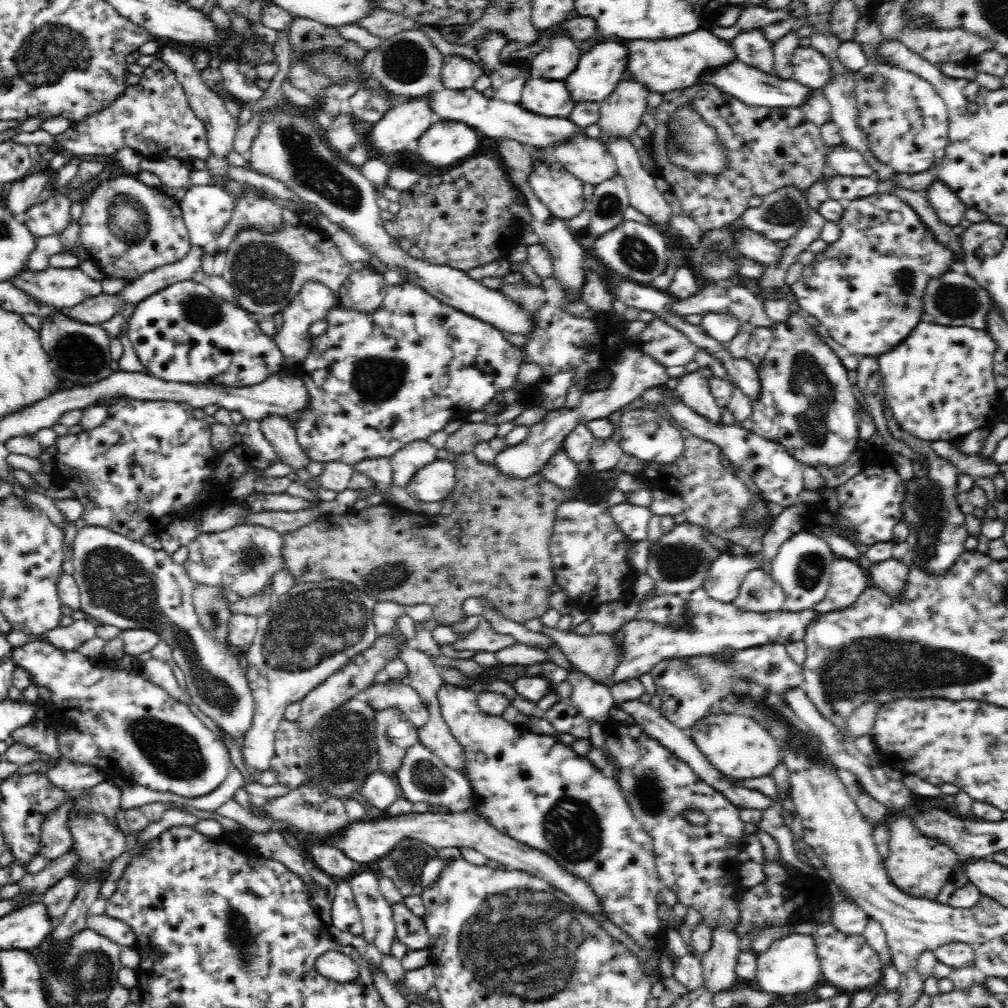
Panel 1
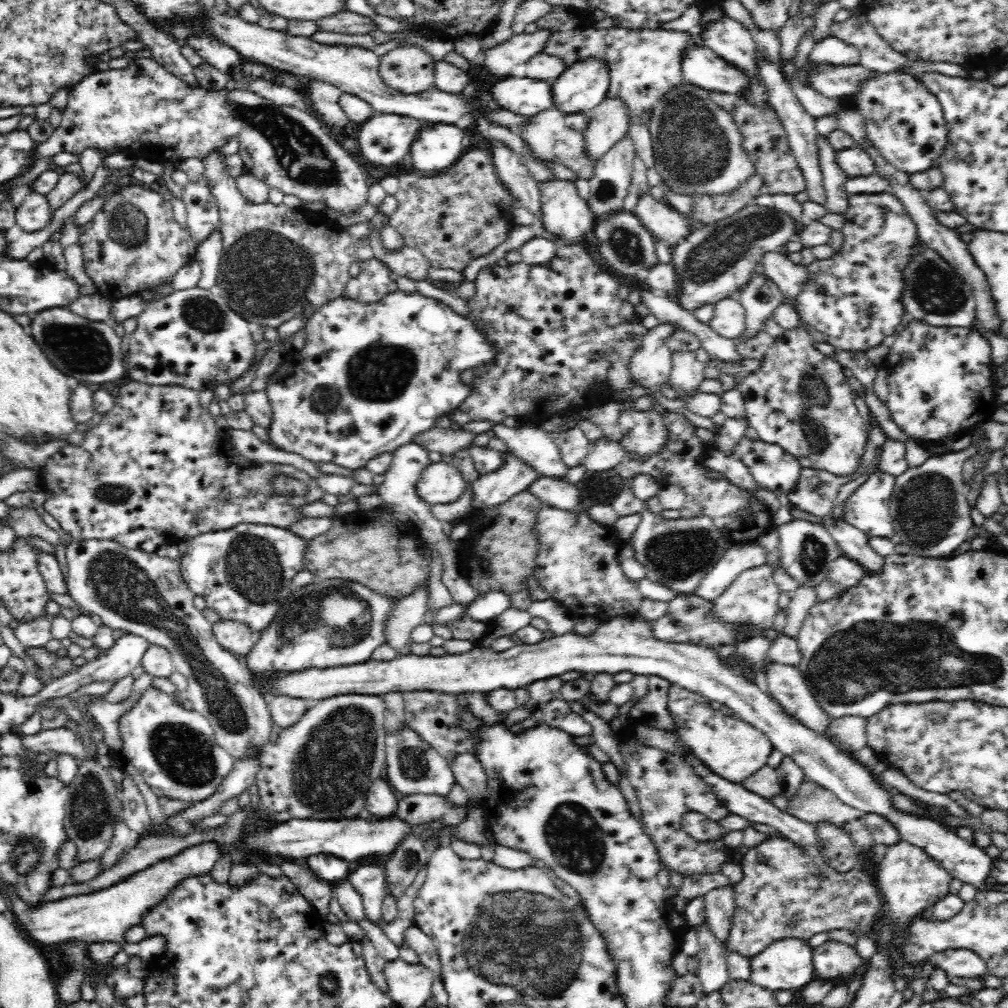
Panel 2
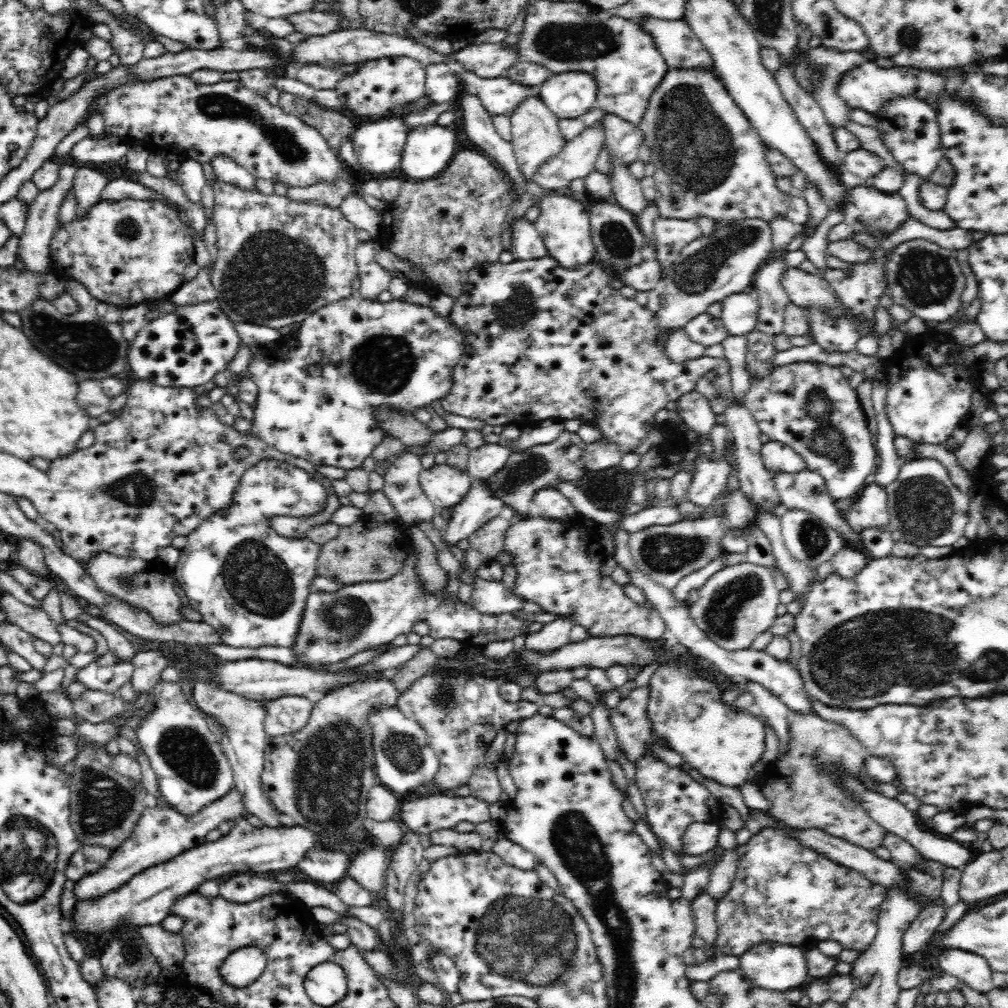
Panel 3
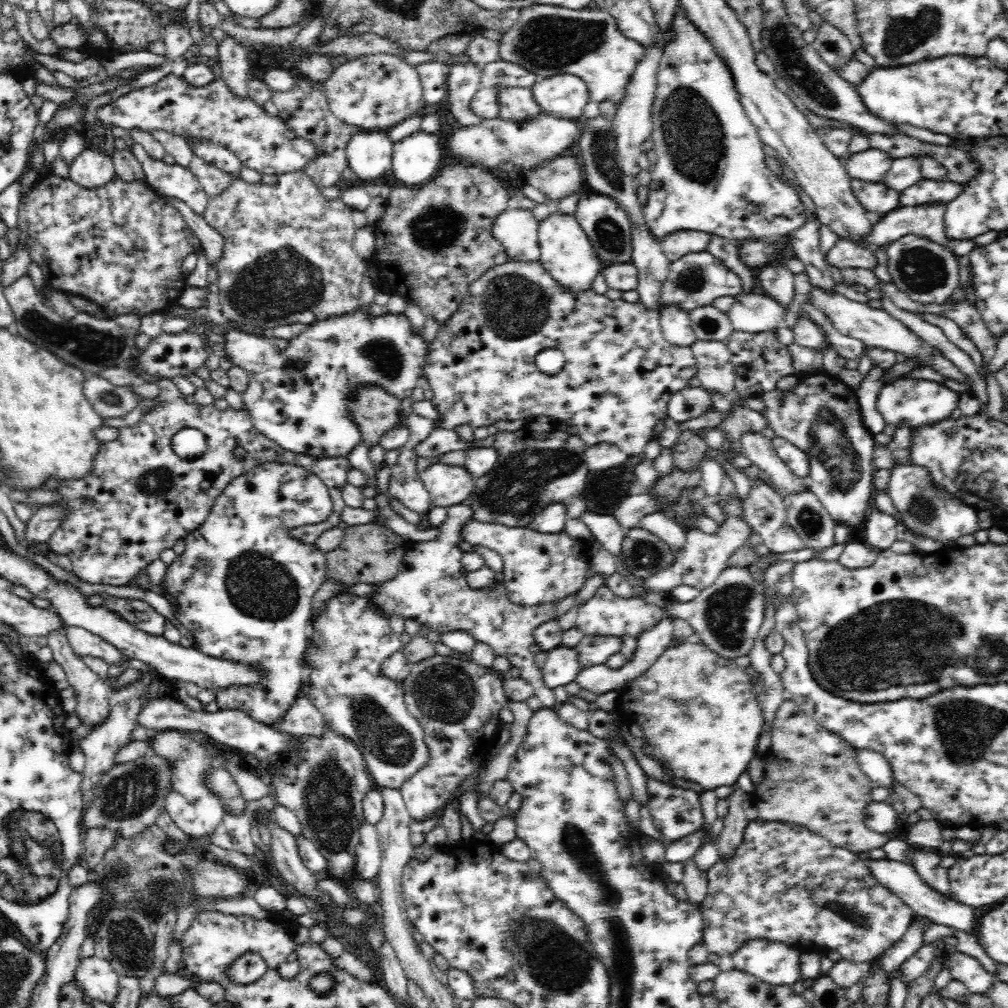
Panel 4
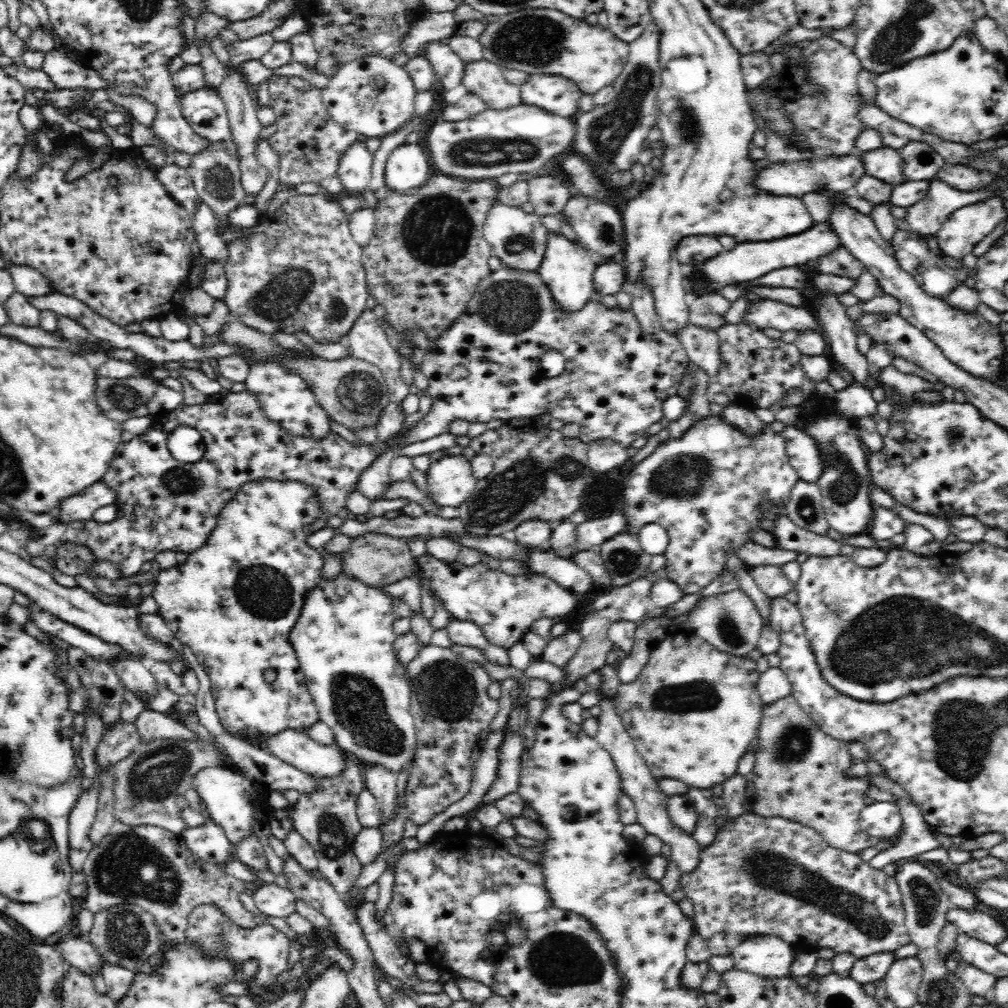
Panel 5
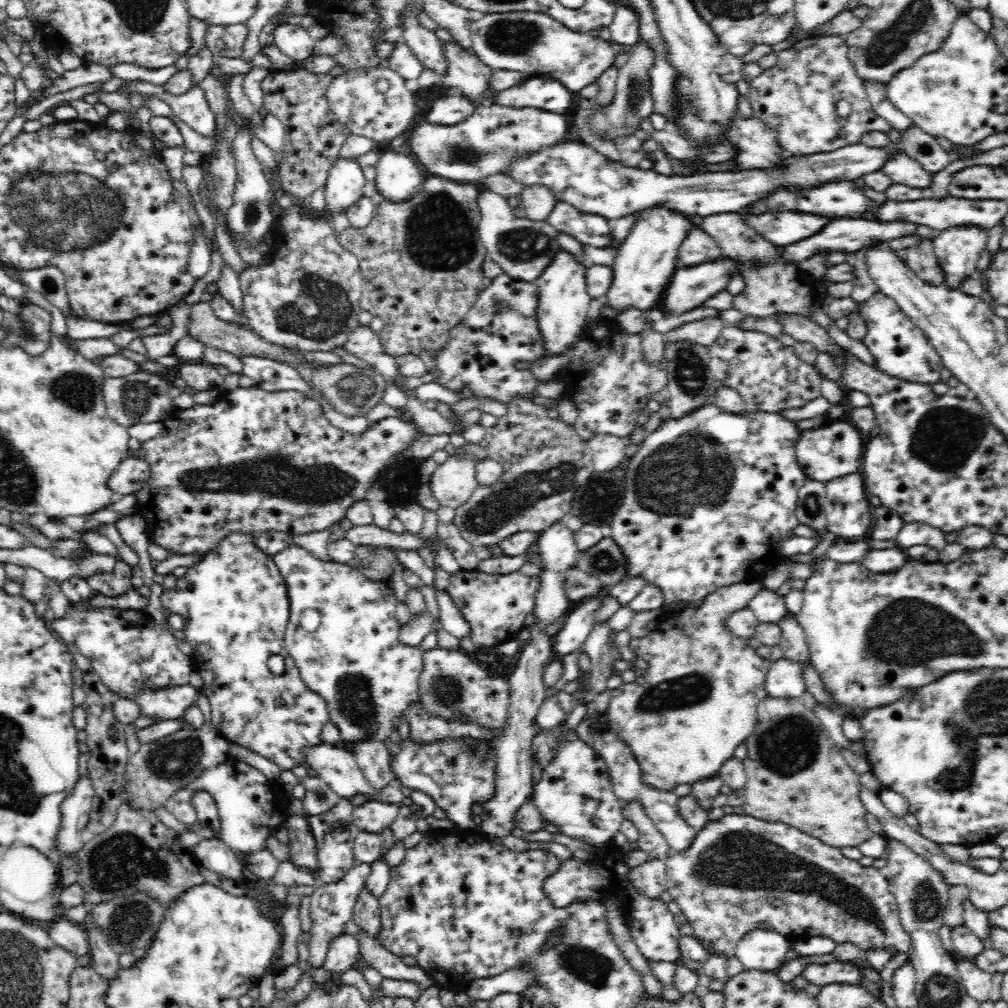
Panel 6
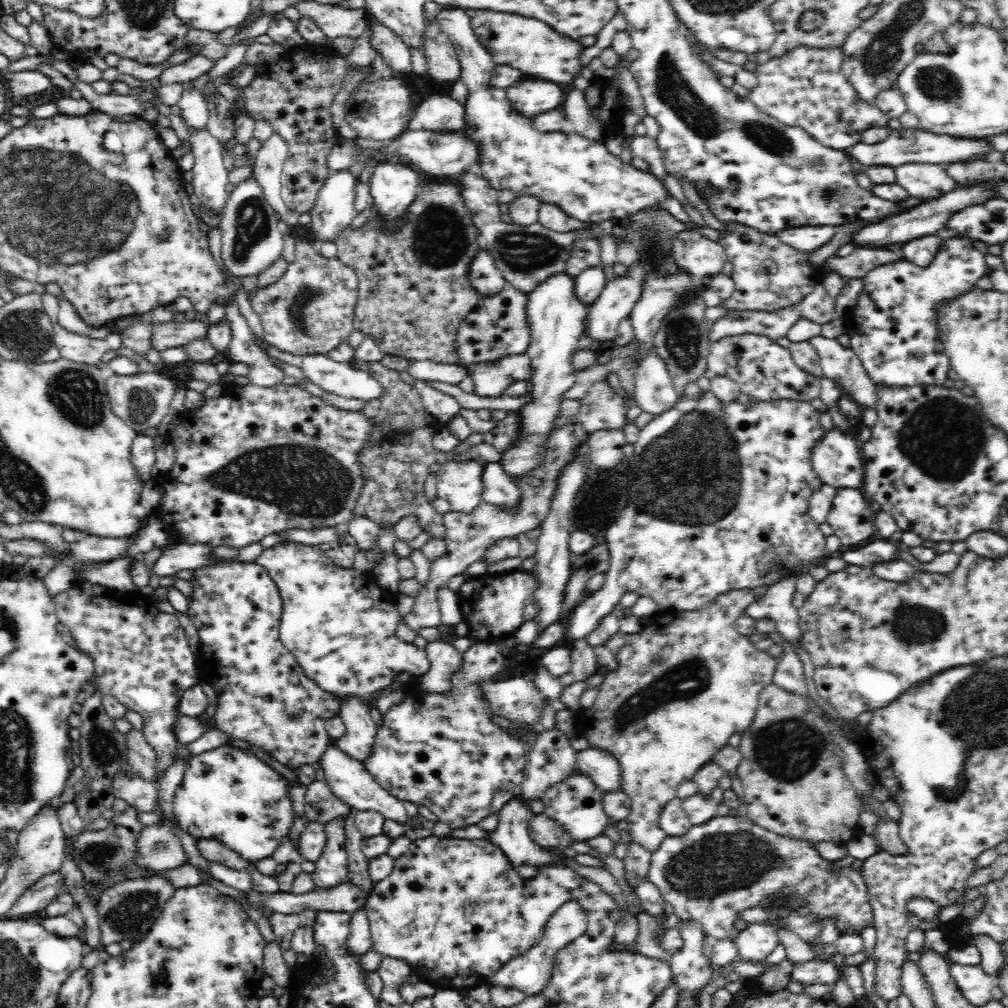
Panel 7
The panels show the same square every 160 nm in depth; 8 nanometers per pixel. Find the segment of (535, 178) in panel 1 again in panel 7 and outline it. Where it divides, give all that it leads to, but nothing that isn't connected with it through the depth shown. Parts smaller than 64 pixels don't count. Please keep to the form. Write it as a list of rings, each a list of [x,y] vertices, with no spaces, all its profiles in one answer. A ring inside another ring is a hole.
[[[558,273],[543,280],[528,294],[526,302],[526,320],[530,327],[530,342],[526,348],[526,355],[530,357],[532,368],[531,378],[526,380],[532,384],[532,390],[526,393],[531,400],[517,412],[520,419],[519,432],[512,445],[500,452],[502,469],[506,475],[516,482],[528,476],[535,468],[543,463],[546,444],[550,432],[556,426],[556,417],[560,414],[560,406],[564,394],[574,386],[578,370],[573,364],[573,356],[578,351],[578,340],[584,334],[584,320],[588,306],[584,305],[574,295],[574,281],[565,273]]]

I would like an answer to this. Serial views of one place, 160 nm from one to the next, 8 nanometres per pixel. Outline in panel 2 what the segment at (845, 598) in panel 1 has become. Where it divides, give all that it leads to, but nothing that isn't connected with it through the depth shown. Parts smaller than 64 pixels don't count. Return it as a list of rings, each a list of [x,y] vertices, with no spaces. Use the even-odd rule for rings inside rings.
[[[841,555],[831,563],[828,574],[817,585],[817,600],[830,600],[842,590],[856,586],[867,572],[856,560]]]

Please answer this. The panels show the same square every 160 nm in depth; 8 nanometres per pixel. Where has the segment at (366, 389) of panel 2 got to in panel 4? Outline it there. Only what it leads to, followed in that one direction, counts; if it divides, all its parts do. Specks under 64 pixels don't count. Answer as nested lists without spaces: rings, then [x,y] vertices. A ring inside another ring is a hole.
[[[360,308],[354,312],[340,315],[339,317],[330,317],[326,320],[314,321],[306,330],[299,336],[290,340],[280,338],[277,334],[269,335],[265,337],[258,337],[256,335],[248,334],[244,331],[237,329],[230,329],[224,335],[224,342],[221,345],[221,354],[228,360],[232,365],[239,366],[246,374],[248,374],[249,386],[248,389],[243,393],[243,402],[245,408],[250,413],[250,418],[254,424],[254,428],[262,432],[262,435],[266,436],[266,439],[270,439],[286,451],[301,452],[302,454],[309,454],[310,456],[348,456],[360,442],[363,442],[362,436],[356,427],[356,424],[350,419],[349,412],[347,412],[347,403],[349,399],[354,395],[359,385],[366,384],[378,384],[386,392],[392,394],[394,397],[403,400],[412,395],[412,391],[416,388],[418,380],[425,378],[425,372],[423,369],[426,365],[426,354],[428,354],[428,343],[424,342],[423,335],[414,333],[410,321],[405,315],[396,315],[387,313],[384,316],[374,317],[368,315],[364,311],[360,311]]]

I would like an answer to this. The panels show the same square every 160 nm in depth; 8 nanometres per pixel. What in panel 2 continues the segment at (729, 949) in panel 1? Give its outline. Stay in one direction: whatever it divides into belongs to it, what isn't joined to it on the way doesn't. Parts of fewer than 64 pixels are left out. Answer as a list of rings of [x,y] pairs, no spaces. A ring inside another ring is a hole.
[[[733,886],[710,890],[703,896],[703,899],[706,922],[710,925],[710,931],[724,943],[724,940],[728,938],[728,931],[730,931],[735,910]]]

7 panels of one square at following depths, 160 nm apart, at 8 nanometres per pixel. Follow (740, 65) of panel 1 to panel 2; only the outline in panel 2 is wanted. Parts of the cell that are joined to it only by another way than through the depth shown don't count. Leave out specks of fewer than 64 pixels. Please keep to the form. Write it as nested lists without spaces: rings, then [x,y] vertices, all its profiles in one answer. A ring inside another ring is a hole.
[[[688,44],[682,50],[680,70],[685,82],[714,92],[738,95],[746,86],[746,77],[740,69],[728,64],[704,45]]]

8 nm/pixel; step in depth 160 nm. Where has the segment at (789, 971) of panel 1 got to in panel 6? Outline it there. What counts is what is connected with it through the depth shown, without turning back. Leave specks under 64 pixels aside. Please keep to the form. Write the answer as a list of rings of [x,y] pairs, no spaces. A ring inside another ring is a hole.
[[[753,930],[738,940],[734,956],[746,970],[776,971],[788,949],[786,938],[779,933]]]

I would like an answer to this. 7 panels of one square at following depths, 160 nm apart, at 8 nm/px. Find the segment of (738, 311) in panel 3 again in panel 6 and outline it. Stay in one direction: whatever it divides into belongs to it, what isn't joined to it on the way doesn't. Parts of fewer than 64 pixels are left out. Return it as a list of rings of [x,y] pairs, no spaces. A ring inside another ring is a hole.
[[[782,313],[778,315],[781,316],[784,333],[790,334],[796,341],[809,342],[818,351],[818,354],[830,355],[831,360],[841,372],[846,370],[848,352],[835,343],[824,328],[806,317]]]

